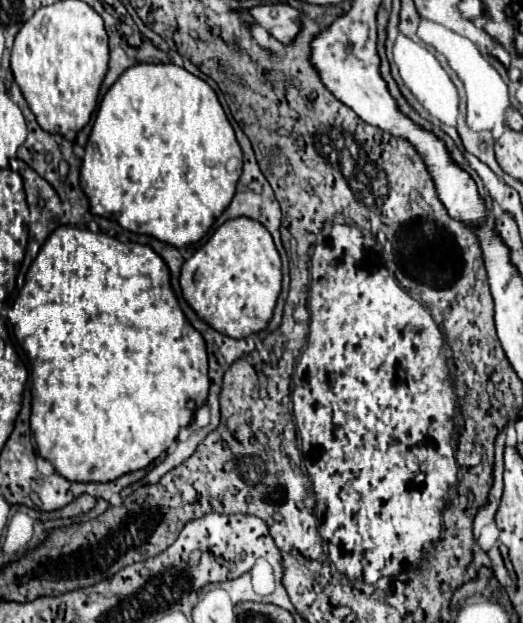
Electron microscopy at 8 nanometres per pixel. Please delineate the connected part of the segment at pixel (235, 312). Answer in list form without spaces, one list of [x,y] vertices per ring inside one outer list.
[[[248,217],[228,219],[214,235],[184,261],[180,287],[196,315],[232,339],[244,339],[266,329],[280,295],[282,269],[274,241],[258,221]]]

